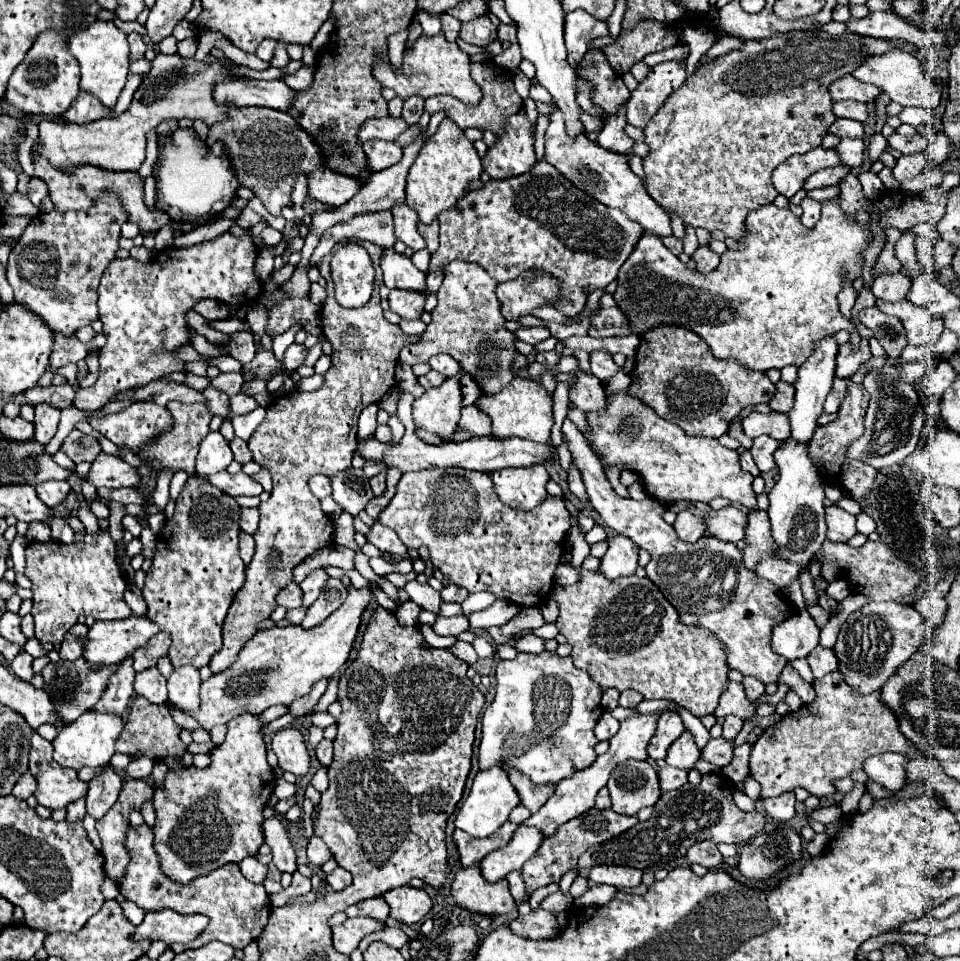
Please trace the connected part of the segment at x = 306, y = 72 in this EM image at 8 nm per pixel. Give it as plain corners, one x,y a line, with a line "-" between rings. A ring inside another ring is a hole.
300,67
296,73
286,75
284,83
294,91
304,91
308,87
308,83
312,83
312,73
314,73
312,67

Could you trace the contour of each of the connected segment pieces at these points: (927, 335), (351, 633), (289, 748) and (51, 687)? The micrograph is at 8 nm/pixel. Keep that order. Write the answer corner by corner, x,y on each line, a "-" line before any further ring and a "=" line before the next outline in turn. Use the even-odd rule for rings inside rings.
876,299
876,307
886,313
886,315
896,315
904,329
908,331
908,343
910,345
926,345
926,343
936,343
944,331
944,323
928,313
928,309
920,309
908,299
898,301
898,303
888,303
882,299
=
348,585
346,601
320,625
312,629
304,627
274,627
256,633
238,653
238,659
222,673
212,675
200,687
200,709
192,717
202,729
228,723
230,719
252,713
260,715
272,705
290,705
296,697
310,693
310,687
322,679
332,677
348,661
358,635
360,617
368,605
376,605
372,585
354,589
=
284,729
272,737
272,751
278,755
278,763
284,771
304,777
310,769
310,753
306,741
298,729
=
80,657
80,659
76,659
76,661
58,661
58,663
48,663
44,669
42,669
42,677
44,677
44,691
48,693
48,697
50,697
50,701
52,701
52,709
56,711
56,715
58,715
58,719
60,721
66,721
66,723
72,723
72,721
76,721
82,713
86,713
88,709
92,709
98,701
100,701
100,697
102,697
102,693
104,693
104,685
108,685
108,677
112,675
112,669
114,669
116,665
112,665
112,667
104,667
104,669
98,669
98,671
92,671
92,669
88,669
88,665
86,665
86,661

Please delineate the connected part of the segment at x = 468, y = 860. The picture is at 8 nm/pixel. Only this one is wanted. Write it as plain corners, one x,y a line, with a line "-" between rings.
506,821
496,833
492,833
490,837
484,837
484,839
474,839
474,837
470,837
468,833
456,829
456,831
454,831
454,841
456,841
458,853
460,853
460,863
462,863
462,867
476,865
476,863
480,863
490,851
500,849
502,845
506,845
506,843
512,839
512,835
514,835
516,829
518,829
516,823

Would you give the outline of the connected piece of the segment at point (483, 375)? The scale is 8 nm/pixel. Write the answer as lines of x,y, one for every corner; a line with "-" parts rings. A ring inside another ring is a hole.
452,261
444,267
444,281
436,293
438,305
432,313
432,321
422,335
422,341
408,345
400,351
400,361
408,365
424,363
434,355
452,355
460,367
474,377
474,381
484,389
484,395
498,393
514,379
510,369
514,357
518,355
514,341
516,335
504,327
504,317
500,313
500,301
496,299
496,279
476,263

